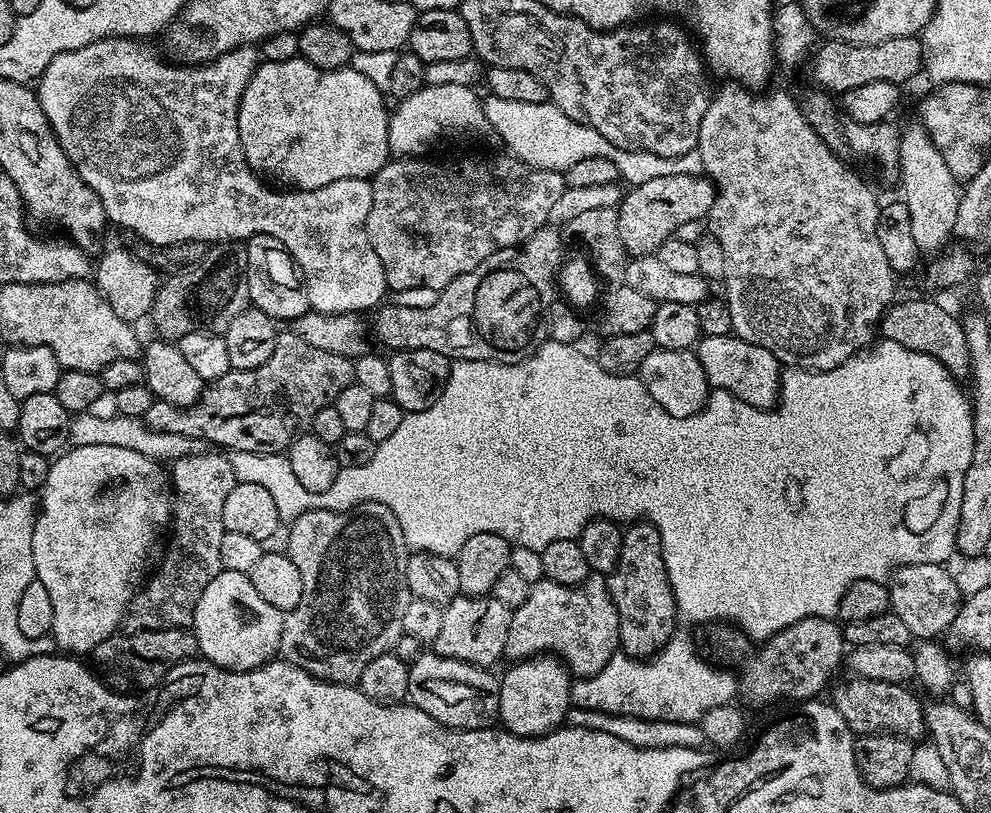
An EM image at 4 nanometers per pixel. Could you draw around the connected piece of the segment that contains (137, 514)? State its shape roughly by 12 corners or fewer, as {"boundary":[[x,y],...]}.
{"boundary":[[145,454],[49,463],[32,553],[61,653],[117,635],[172,522]]}

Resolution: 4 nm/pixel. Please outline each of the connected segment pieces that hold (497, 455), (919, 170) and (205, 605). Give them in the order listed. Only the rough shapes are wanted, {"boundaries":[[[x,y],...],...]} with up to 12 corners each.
{"boundaries":[[[881,339],[671,416],[545,342],[455,361],[285,521],[412,552],[649,520],[756,642],[956,552],[972,405]],[[924,125],[900,132],[900,188],[921,253],[943,253],[962,188]],[[221,570],[190,630],[203,659],[249,672],[279,653],[285,613]]]}

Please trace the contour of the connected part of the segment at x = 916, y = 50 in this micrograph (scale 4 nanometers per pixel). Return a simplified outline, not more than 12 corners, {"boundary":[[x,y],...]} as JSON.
{"boundary":[[916,36],[877,44],[825,39],[815,87],[843,94],[866,82],[903,85],[926,64]]}

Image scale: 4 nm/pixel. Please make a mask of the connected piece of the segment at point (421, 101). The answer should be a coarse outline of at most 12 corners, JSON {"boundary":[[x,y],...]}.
{"boundary":[[434,86],[391,109],[388,151],[416,158],[436,136],[485,127],[476,88]]}

